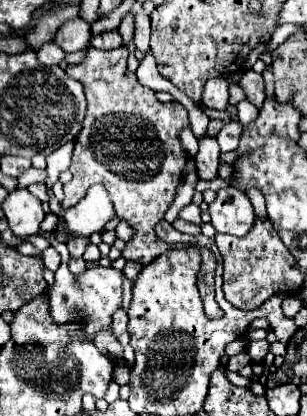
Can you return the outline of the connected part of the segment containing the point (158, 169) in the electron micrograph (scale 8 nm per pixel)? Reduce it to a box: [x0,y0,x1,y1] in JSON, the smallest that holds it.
[60,46,188,266]

